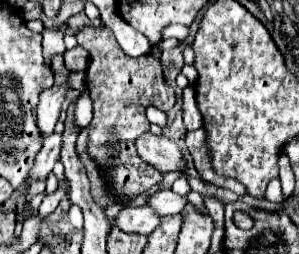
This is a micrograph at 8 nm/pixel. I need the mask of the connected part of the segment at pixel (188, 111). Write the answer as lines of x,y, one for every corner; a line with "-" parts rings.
191,84
183,88
183,122
185,122
187,130
197,130
203,126
201,114
197,110
197,102
195,102
195,90

